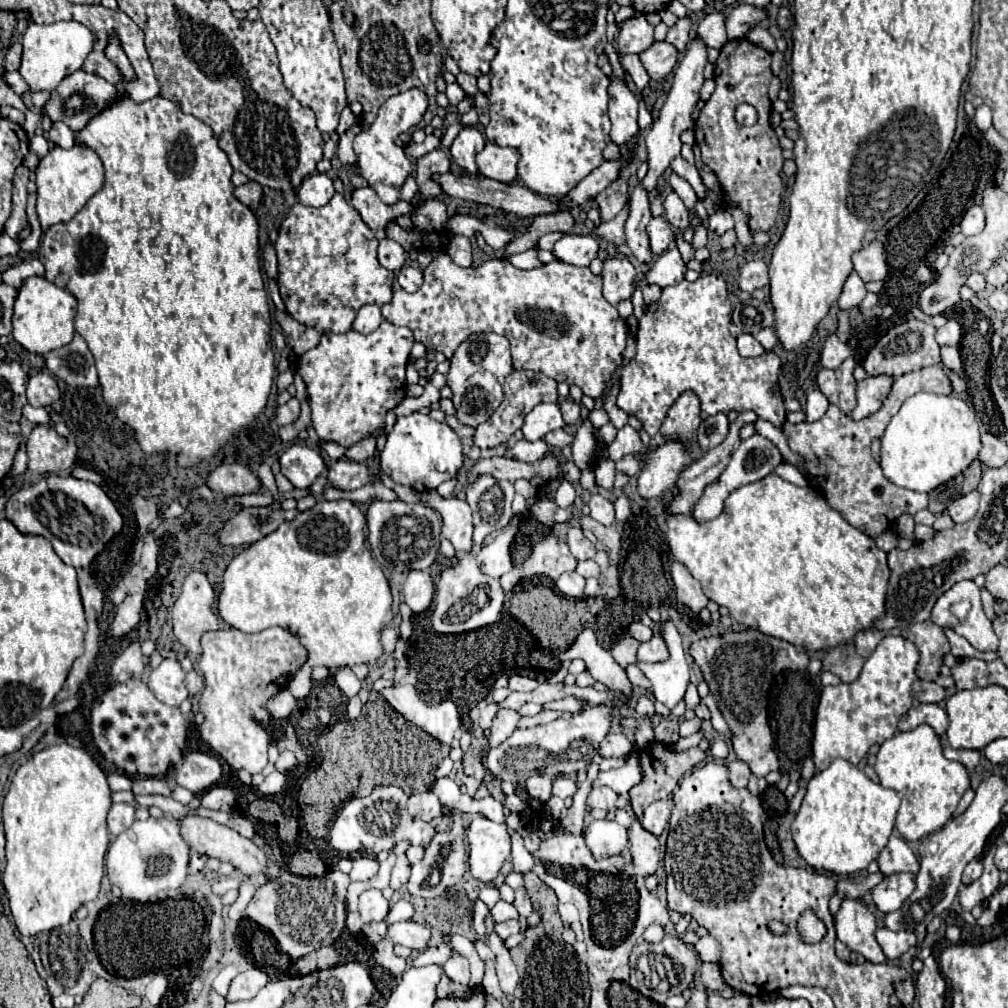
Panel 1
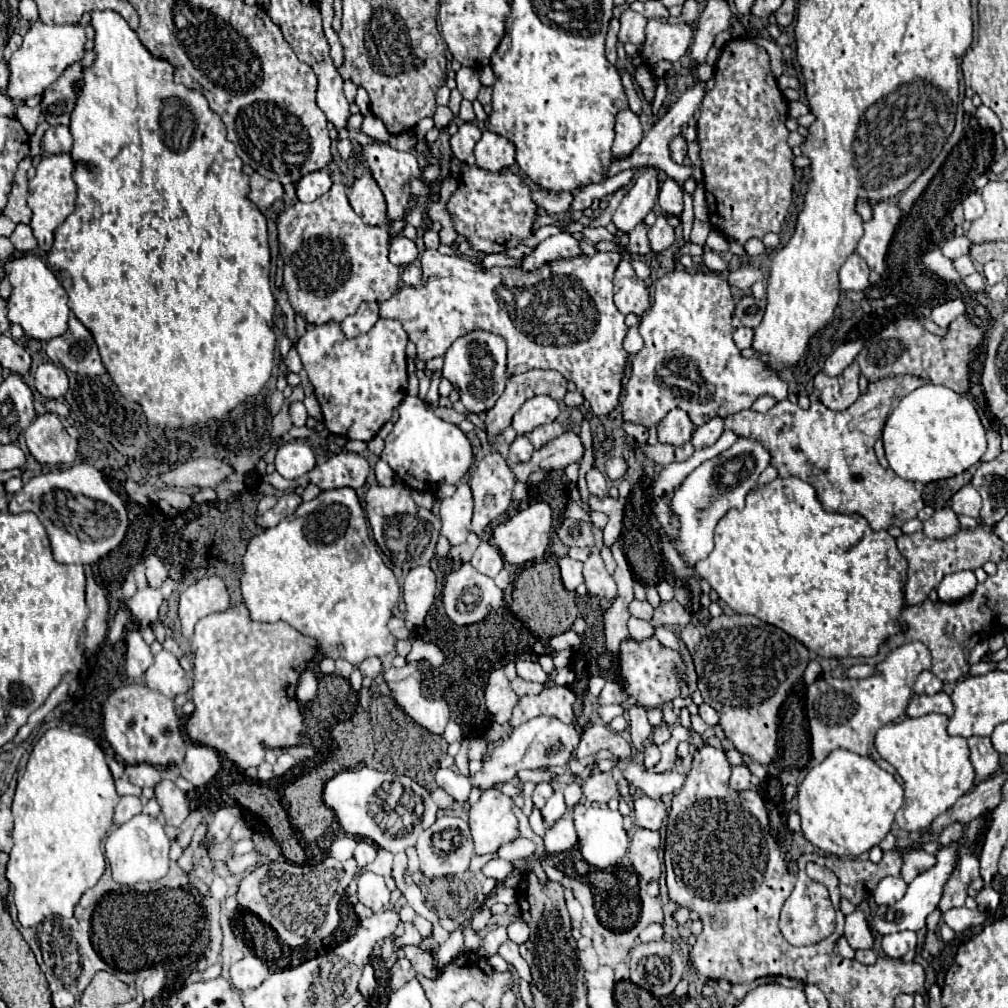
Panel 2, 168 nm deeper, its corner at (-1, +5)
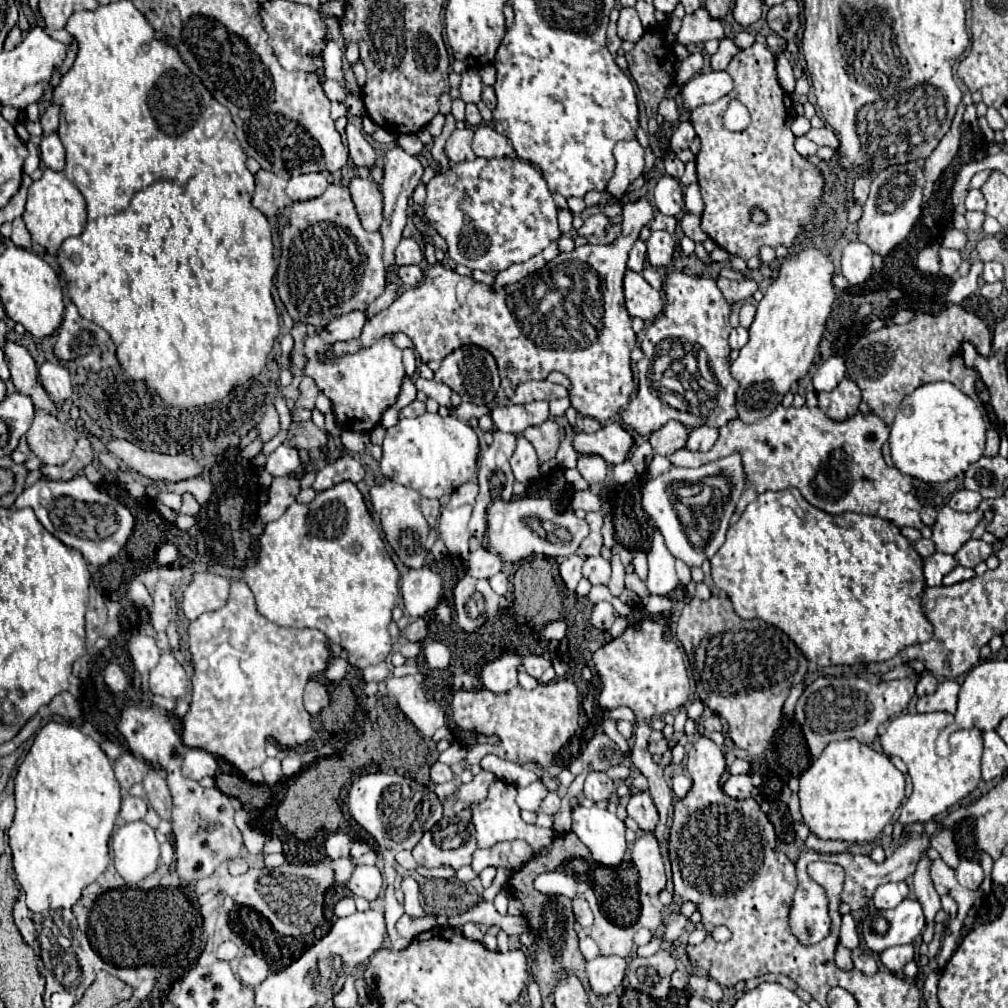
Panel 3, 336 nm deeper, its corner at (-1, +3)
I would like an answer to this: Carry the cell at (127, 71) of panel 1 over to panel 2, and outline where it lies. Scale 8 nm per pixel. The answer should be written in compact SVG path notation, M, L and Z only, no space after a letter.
M110 9L92 11L90 25L94 27L96 59L92 67L82 69L82 79L76 89L78 99L70 117L70 133L74 139L70 151L74 161L72 179L78 185L78 201L76 211L56 229L54 245L48 253L48 263L52 271L62 275L62 283L68 291L68 307L92 331L102 355L102 363L106 365L120 393L126 399L142 405L150 425L188 427L190 423L220 419L246 397L256 395L270 379L274 367L276 301L270 289L270 247L266 217L248 199L250 187L248 175L242 171L242 159L236 155L234 143L228 141L226 125L222 123L220 115L208 107L206 97L194 89L186 89L182 83L174 83L174 67L166 59L154 57L120 13Z

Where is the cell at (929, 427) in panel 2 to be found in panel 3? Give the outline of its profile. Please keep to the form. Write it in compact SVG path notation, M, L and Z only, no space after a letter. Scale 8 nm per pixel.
M938 381L918 387L902 399L890 427L888 445L894 467L926 483L944 483L964 475L964 471L982 457L986 445L988 424L980 409L952 383Z

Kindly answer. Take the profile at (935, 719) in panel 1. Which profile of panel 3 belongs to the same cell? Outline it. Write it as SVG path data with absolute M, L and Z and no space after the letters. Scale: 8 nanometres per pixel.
M942 681L936 689L936 693L920 697L916 703L918 713L930 713L930 711L946 711L954 713L956 711L956 701L958 701L958 681Z

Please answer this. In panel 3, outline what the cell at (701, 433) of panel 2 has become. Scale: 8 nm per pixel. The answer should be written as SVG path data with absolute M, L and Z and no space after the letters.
M702 425L694 431L690 431L686 449L690 449L690 451L708 451L716 443L716 439L718 439L718 429Z

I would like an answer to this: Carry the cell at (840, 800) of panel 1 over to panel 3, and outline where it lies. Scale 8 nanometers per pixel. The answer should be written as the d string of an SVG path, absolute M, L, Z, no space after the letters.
M856 739L830 743L822 755L812 763L808 771L800 777L800 813L808 829L824 841L846 841L846 843L870 843L882 829L892 821L894 811L902 805L904 799L904 775L890 763L888 755L876 753L872 747L858 743Z

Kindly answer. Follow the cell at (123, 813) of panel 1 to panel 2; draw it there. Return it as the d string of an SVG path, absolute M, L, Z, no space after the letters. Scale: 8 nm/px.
M122 797L120 803L116 805L116 813L114 813L114 823L116 825L122 825L126 821L130 821L134 815L138 815L142 811L142 803L138 797Z

